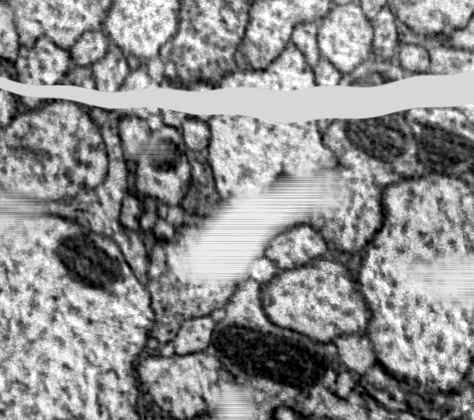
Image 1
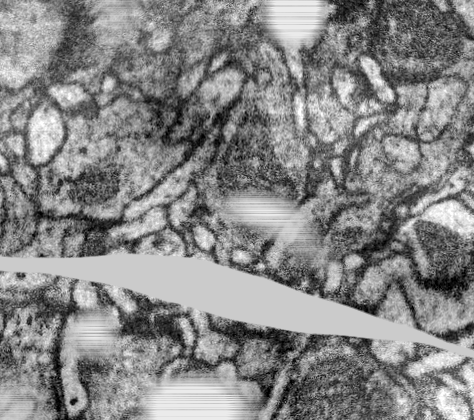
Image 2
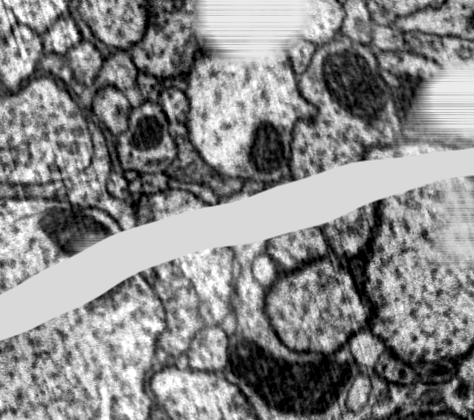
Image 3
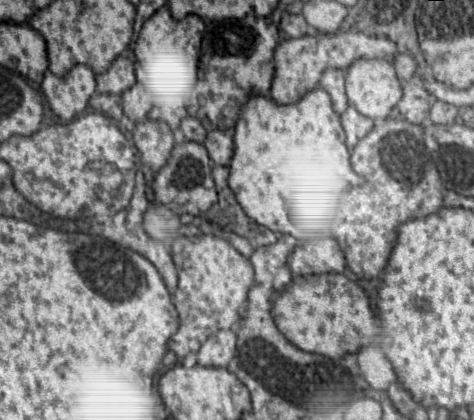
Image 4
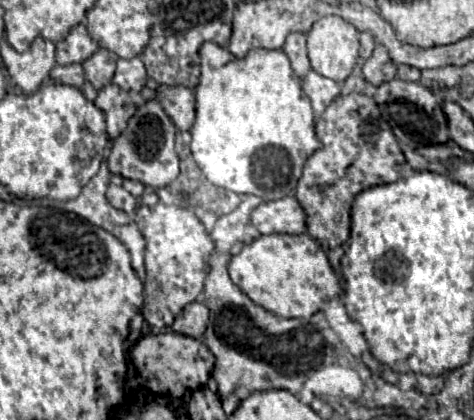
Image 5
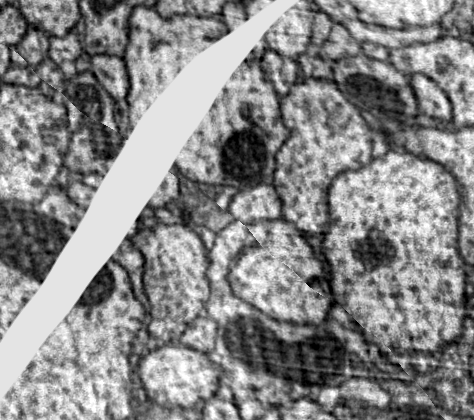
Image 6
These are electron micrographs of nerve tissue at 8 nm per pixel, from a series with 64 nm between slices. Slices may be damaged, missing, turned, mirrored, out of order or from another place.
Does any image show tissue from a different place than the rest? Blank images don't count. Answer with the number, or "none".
2

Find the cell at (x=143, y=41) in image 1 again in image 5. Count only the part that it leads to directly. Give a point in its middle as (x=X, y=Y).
(x=122, y=21)

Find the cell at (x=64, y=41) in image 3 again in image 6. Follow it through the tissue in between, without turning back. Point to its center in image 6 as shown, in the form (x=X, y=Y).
(x=8, y=28)

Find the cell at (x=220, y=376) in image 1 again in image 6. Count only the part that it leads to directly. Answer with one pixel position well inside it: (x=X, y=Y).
(x=175, y=376)

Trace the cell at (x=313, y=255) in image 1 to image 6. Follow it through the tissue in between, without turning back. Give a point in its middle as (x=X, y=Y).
(x=261, y=204)

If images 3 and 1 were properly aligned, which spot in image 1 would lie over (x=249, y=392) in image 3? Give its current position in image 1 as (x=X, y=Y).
(x=228, y=362)

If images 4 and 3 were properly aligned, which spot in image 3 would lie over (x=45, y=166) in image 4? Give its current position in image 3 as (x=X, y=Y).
(x=0, y=140)

